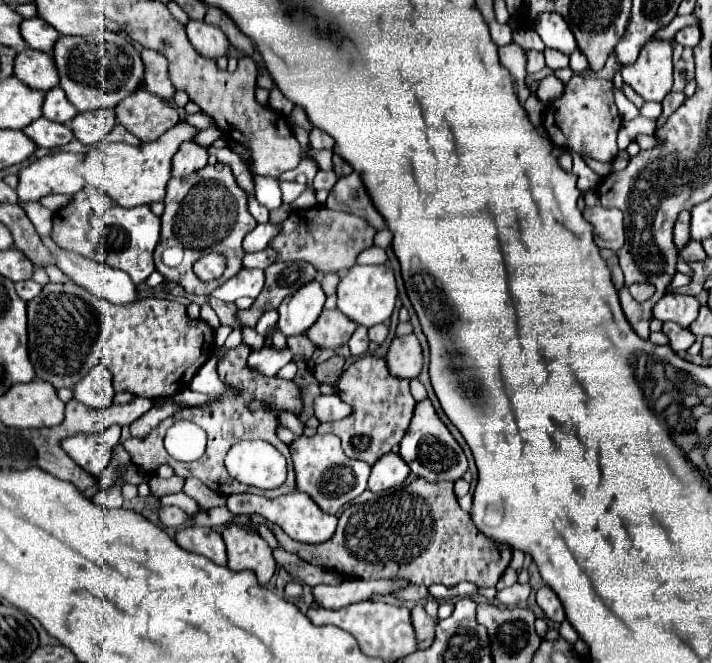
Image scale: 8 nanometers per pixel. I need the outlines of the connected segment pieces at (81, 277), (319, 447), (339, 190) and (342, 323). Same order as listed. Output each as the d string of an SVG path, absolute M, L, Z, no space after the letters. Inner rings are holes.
M43 239L43 243L47 243L47 249L55 255L55 265L71 281L85 287L93 295L117 305L129 305L137 301L137 287L123 271L95 263L91 259L83 259L83 255L75 255L73 251L63 251L55 247L53 239Z
M299 435L291 445L291 459L297 475L297 491L307 493L325 513L335 515L345 503L353 501L367 489L367 477L371 467L363 461L351 459L343 453L341 439L337 435Z
M351 173L347 177L341 177L335 183L335 187L329 191L329 199L325 205L335 211L355 213L355 215L367 219L367 223L371 223L371 227L375 227L377 231L385 229L385 221L375 211L371 199L359 179L359 173Z
M323 309L321 317L307 331L307 337L319 349L331 349L331 351L335 351L335 349L347 345L347 341L351 339L351 335L355 333L357 327L359 327L357 323L353 323L351 319L347 319L337 309L333 309L333 311Z

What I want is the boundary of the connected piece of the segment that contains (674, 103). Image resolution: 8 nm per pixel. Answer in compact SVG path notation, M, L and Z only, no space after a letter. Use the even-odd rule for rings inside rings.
M673 91L663 99L663 103L661 103L661 105L663 105L663 113L661 113L659 119L655 119L655 121L657 121L657 129L663 127L663 123L667 121L667 117L669 117L683 101L685 101L685 95L683 95L683 93L673 93Z

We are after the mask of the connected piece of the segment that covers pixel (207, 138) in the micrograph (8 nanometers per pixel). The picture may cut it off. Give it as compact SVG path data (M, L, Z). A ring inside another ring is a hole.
M211 125L211 127L205 129L203 133L199 133L199 135L195 137L195 141L205 147L205 145L211 145L211 143L213 143L215 139L219 139L219 137L221 137L221 131L219 131L215 125Z

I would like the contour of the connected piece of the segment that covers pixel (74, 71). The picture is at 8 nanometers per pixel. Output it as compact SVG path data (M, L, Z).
M101 31L87 37L61 35L53 47L53 57L61 77L61 89L77 111L113 109L143 81L143 63L139 53L127 39L113 31Z

